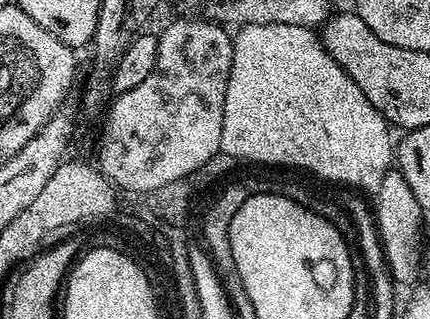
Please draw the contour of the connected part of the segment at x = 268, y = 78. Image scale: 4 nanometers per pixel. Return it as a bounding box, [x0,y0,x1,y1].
[221,23,393,193]

